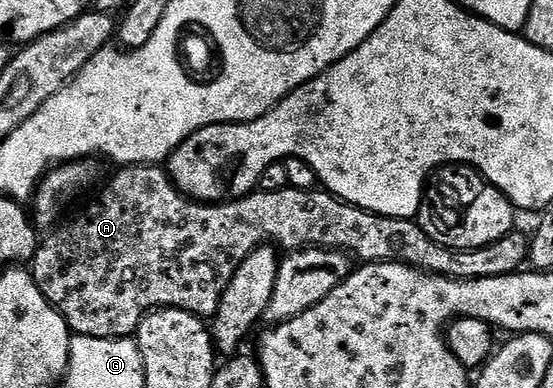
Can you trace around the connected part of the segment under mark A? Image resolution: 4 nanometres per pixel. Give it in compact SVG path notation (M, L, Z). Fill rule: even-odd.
M162 165L153 166L123 166L111 179L107 182L107 187L88 204L87 210L80 212L76 218L71 218L67 223L56 225L50 231L51 234L42 239L39 243L39 251L35 254L35 259L29 263L31 275L35 277L37 288L41 288L41 292L45 296L45 300L49 300L49 304L54 310L62 314L63 319L67 322L67 328L72 335L80 334L81 336L93 336L94 338L129 338L138 331L141 320L145 315L153 310L172 306L178 310L184 310L190 314L195 314L198 318L210 320L214 318L217 308L221 304L221 296L225 292L225 288L229 288L229 280L233 280L233 272L237 272L237 268L241 268L241 260L245 260L245 256L249 256L249 252L253 252L258 246L266 246L274 244L280 251L294 252L296 250L342 250L346 252L352 259L358 260L360 263L369 262L403 262L406 266L415 266L419 270L426 270L428 274L440 274L446 278L492 278L493 276L505 276L506 274L514 274L522 271L529 262L529 238L528 235L519 234L520 232L512 232L501 236L501 240L497 240L488 246L482 246L479 250L450 250L447 246L442 246L434 242L429 235L423 231L423 227L418 221L409 218L390 218L384 214L370 214L367 210L362 210L356 206L350 206L348 202L343 202L336 198L334 194L323 188L314 190L293 190L285 189L277 192L269 192L268 190L259 190L252 192L245 198L237 198L233 202L197 202L194 198L189 198L182 194L175 187L167 175L166 169Z

